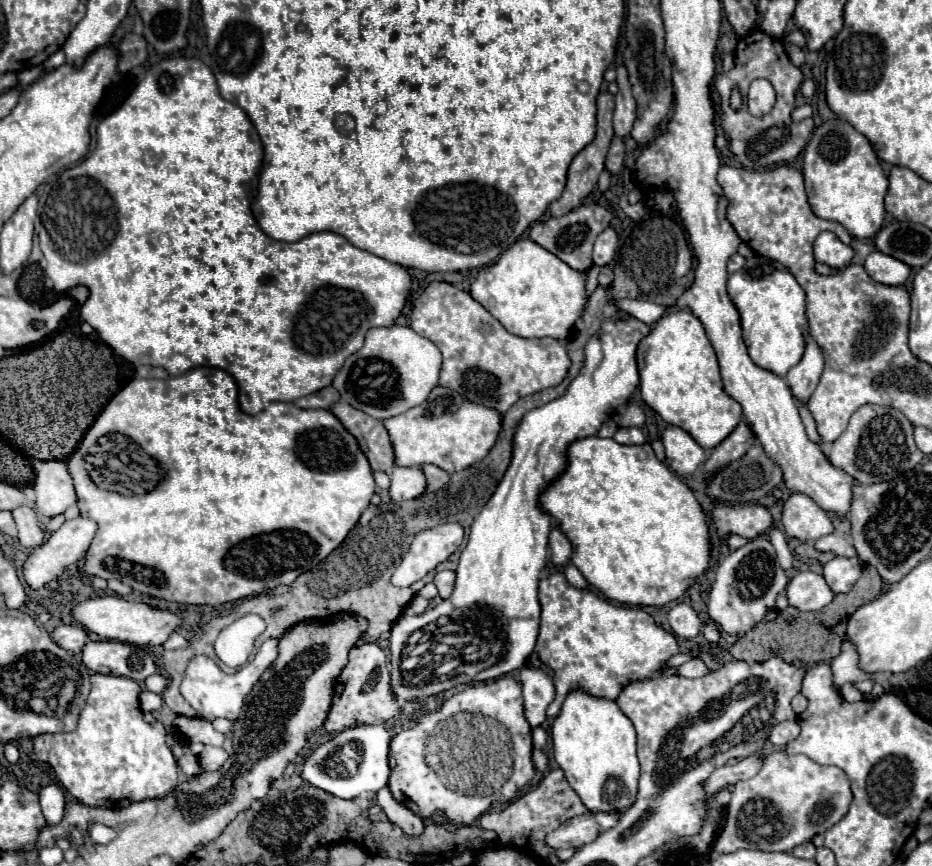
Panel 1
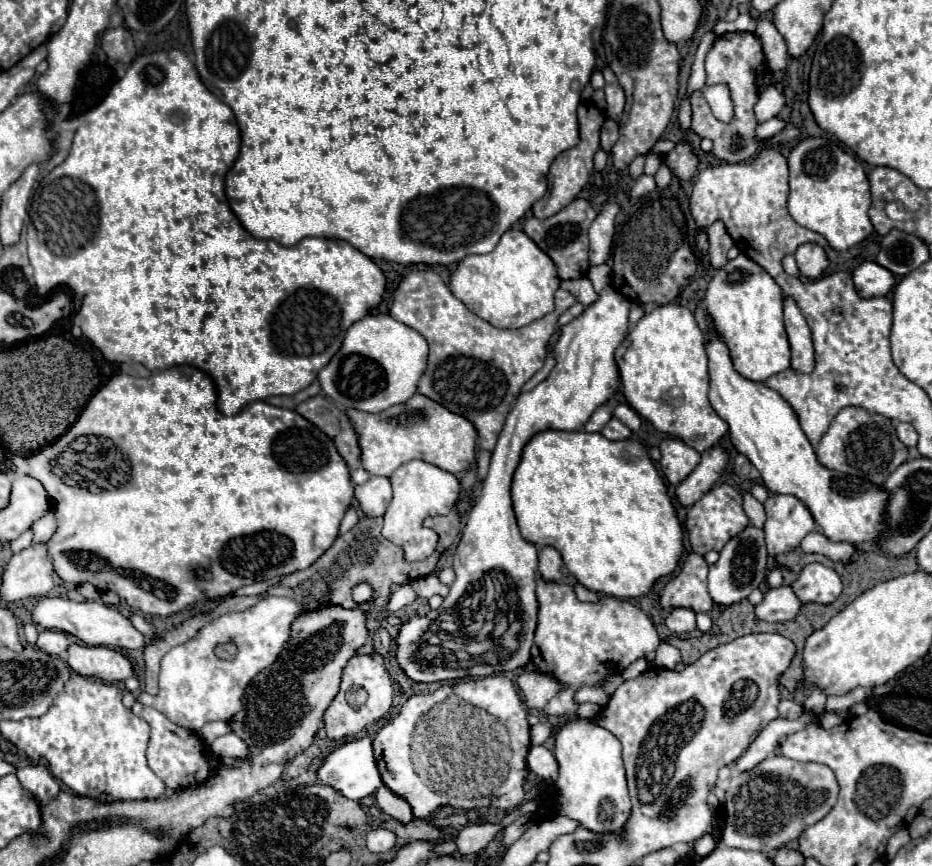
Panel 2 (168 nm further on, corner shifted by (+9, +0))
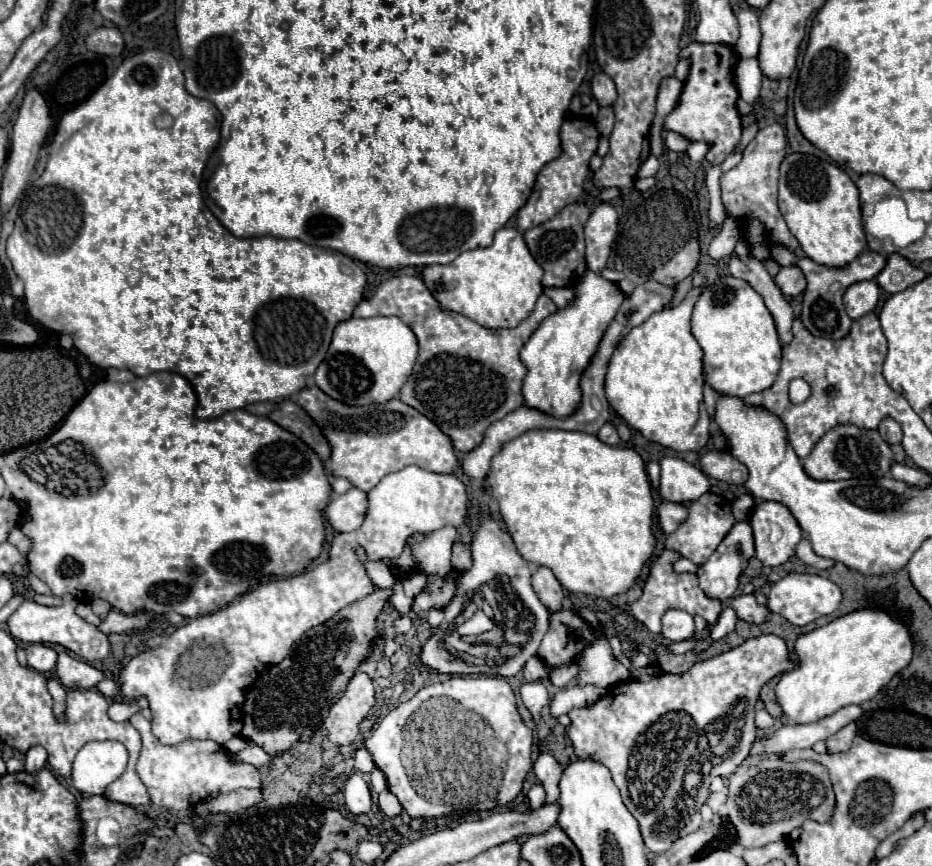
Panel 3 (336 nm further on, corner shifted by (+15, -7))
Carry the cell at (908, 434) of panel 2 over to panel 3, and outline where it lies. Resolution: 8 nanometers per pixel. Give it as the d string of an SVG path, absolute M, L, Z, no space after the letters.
M885 417L885 419L879 423L877 431L879 431L881 439L883 439L883 441L887 441L889 445L893 445L893 443L899 443L899 441L901 441L901 425L899 425L893 417Z

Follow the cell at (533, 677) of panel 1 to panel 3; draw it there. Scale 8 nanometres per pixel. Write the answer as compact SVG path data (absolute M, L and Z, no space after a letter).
M595 625L595 639L583 651L583 663L579 665L577 683L579 685L591 683L591 685L607 689L607 687L613 687L617 683L623 683L629 679L631 679L629 669L623 667L613 657L613 651L611 651L607 639L603 637L601 629Z

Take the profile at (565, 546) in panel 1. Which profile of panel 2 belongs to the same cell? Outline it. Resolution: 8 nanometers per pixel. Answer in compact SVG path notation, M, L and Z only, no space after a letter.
M539 546L539 572L545 580L559 582L563 578L563 558L553 546Z

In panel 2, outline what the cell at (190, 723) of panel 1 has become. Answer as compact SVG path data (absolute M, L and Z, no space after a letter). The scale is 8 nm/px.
M227 734L227 736L221 736L213 742L213 750L215 754L219 756L229 756L229 758L241 758L245 756L247 752L247 746L243 742L237 740L237 736L233 734Z

